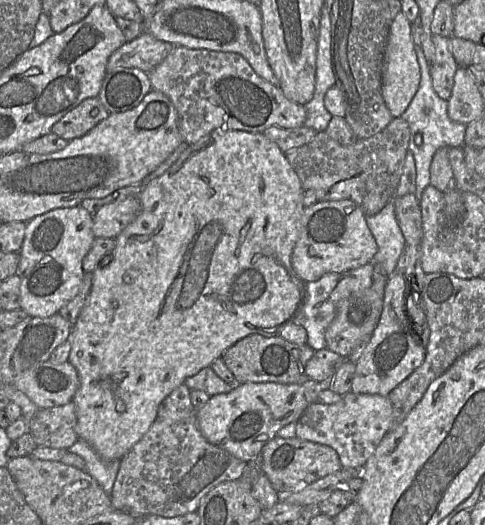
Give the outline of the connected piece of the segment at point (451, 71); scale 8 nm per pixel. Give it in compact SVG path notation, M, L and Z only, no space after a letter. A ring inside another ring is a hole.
M433 34L432 41L435 47L434 62L429 65L432 85L441 99L448 100L459 65L450 50L450 38Z

